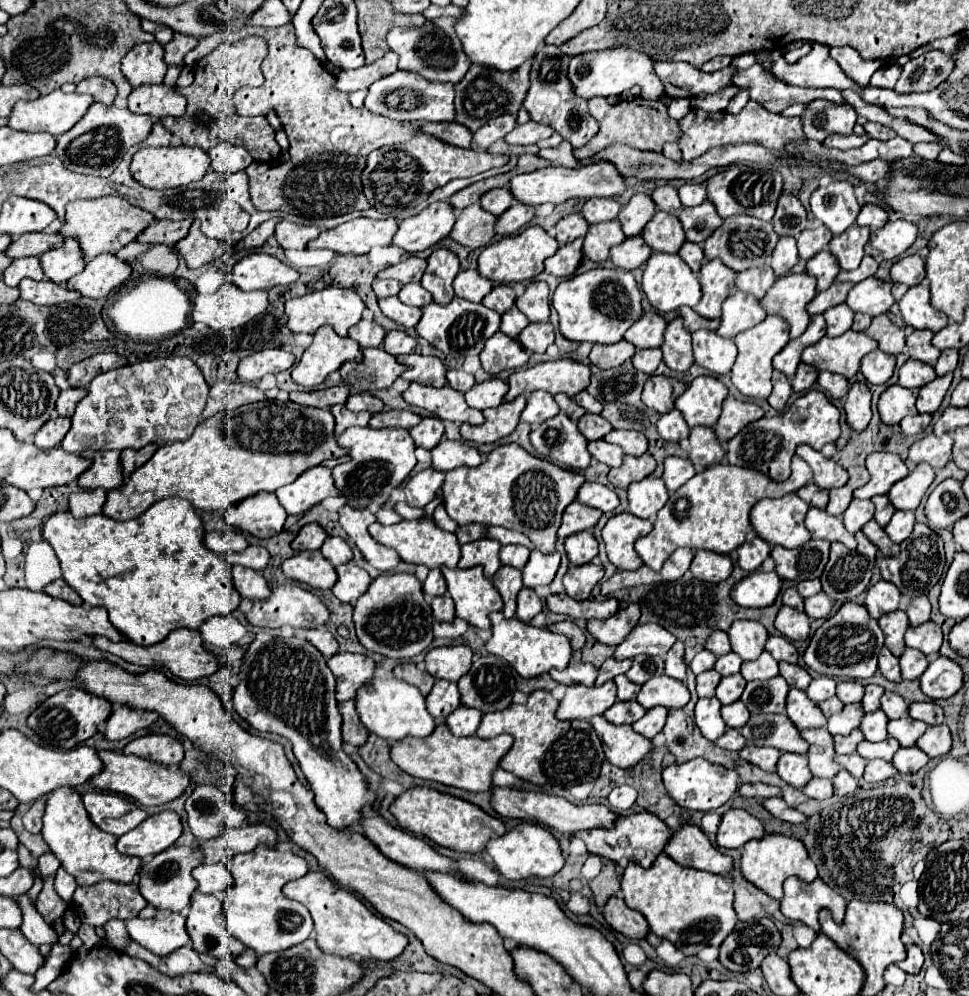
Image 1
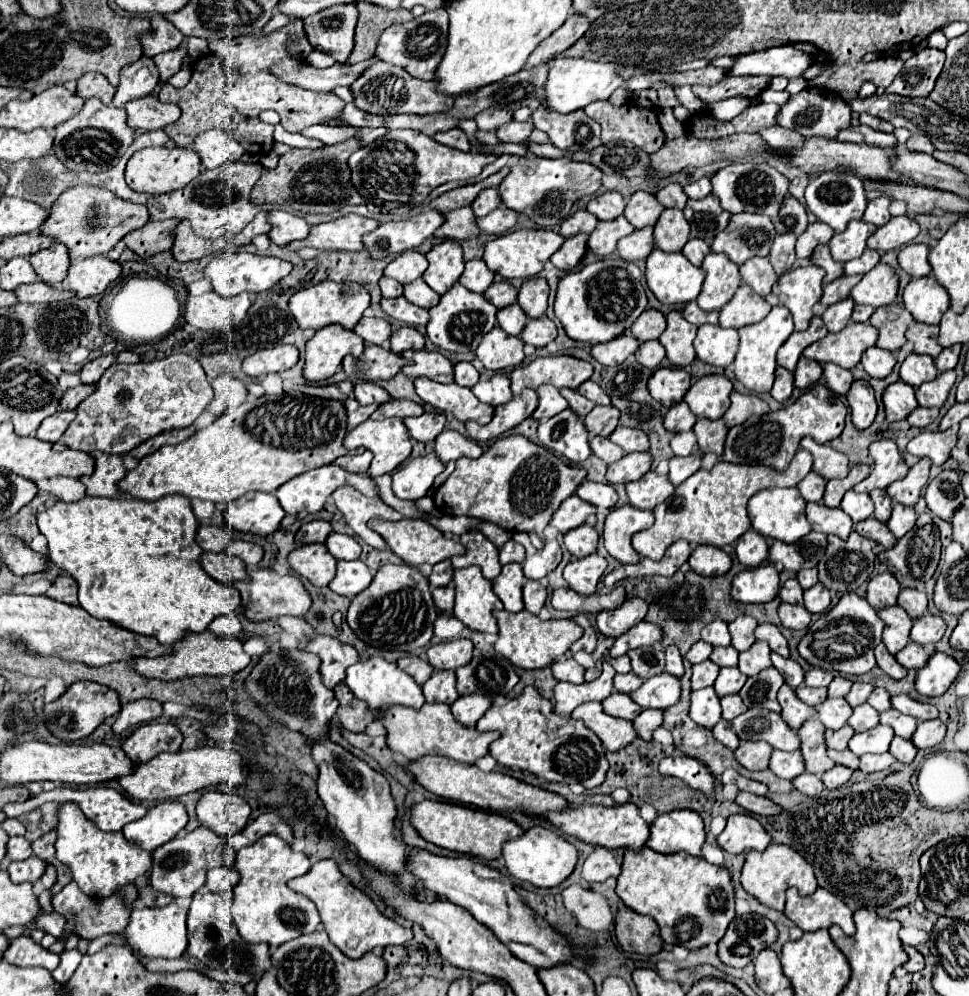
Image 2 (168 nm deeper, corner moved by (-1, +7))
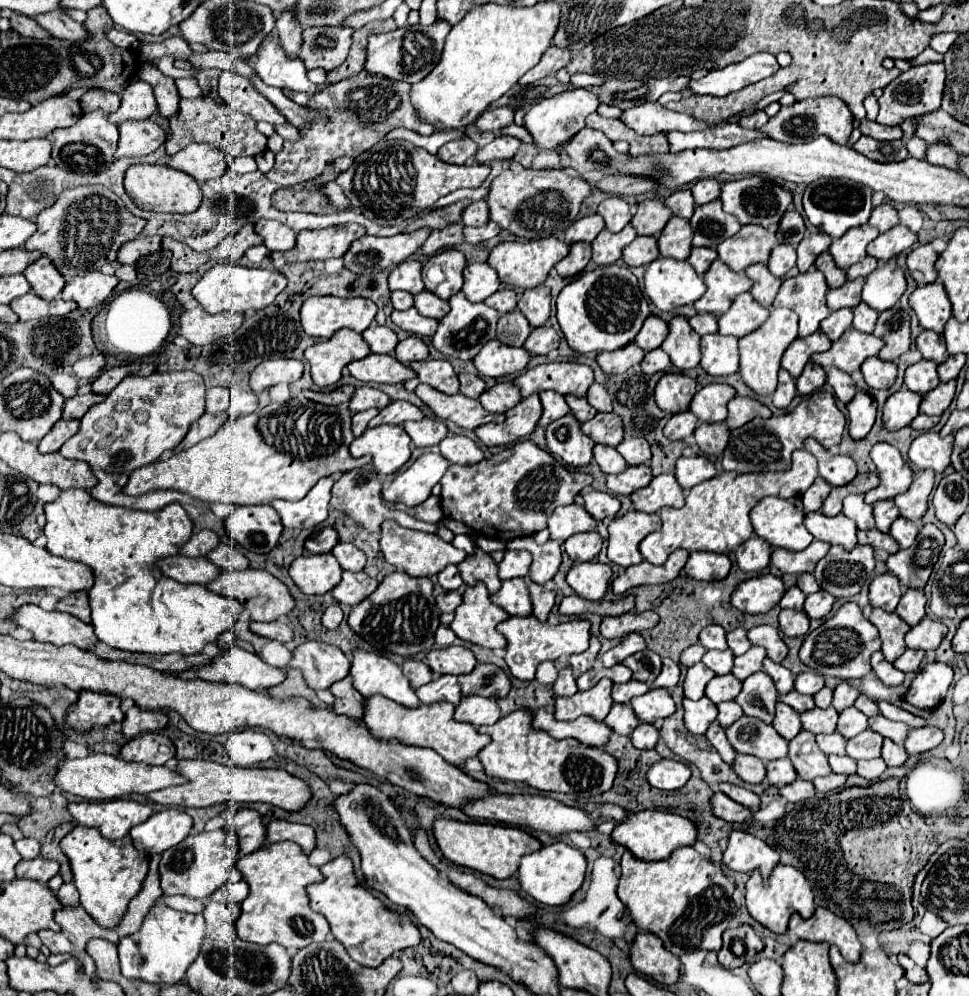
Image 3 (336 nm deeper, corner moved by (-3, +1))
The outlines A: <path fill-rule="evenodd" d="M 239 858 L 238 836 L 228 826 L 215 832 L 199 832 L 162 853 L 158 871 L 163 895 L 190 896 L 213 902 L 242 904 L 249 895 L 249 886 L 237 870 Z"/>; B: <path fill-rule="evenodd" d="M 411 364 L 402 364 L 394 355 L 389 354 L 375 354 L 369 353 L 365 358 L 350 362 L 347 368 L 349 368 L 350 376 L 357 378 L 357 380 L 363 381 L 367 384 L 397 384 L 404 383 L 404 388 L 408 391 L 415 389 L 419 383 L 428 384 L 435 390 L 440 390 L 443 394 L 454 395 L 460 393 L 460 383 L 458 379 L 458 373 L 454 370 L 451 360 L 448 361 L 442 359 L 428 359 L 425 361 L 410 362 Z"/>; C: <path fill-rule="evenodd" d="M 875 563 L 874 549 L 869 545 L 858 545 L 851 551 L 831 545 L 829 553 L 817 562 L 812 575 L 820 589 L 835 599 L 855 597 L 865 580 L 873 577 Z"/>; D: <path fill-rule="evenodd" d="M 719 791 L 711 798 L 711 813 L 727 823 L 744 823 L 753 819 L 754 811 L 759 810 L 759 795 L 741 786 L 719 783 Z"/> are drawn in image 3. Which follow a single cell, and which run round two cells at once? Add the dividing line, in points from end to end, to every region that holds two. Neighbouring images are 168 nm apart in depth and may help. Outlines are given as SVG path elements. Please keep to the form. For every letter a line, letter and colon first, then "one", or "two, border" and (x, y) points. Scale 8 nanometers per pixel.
A: two, border (240, 880), (221, 884), (206, 899)
B: two, border (408, 364), (416, 375), (404, 383)
C: one
D: two, border (720, 792), (722, 791), (728, 797), (753, 811)

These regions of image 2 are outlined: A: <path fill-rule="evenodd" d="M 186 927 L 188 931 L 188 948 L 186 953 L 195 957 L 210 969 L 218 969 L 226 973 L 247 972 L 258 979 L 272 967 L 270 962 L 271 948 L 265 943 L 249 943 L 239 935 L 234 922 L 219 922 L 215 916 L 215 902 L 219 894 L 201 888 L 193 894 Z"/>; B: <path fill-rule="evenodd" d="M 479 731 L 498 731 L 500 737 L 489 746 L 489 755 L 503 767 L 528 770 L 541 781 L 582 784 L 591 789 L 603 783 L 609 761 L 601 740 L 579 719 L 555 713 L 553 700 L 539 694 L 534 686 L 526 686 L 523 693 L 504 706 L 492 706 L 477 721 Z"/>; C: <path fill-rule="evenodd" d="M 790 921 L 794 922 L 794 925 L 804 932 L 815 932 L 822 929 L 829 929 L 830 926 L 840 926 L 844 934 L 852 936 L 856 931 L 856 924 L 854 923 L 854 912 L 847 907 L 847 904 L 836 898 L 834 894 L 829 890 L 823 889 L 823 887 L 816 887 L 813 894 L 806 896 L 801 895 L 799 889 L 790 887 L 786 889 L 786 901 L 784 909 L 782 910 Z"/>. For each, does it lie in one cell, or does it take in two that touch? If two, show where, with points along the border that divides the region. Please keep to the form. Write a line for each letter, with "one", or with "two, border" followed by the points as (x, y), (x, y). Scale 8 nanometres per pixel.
A: one
B: one
C: one

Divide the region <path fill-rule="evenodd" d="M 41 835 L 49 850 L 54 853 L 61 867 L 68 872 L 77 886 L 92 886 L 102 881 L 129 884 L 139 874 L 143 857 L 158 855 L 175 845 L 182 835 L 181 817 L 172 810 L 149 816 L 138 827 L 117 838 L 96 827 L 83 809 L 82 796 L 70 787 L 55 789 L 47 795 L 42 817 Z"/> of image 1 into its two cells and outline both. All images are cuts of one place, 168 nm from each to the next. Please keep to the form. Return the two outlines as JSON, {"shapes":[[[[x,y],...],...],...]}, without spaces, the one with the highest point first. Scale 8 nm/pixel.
{"shapes":[[[[61,787],[47,795],[42,822],[42,838],[77,886],[92,886],[102,881],[129,884],[139,874],[141,859],[118,852],[118,838],[102,832],[90,821],[83,809],[82,796],[74,788]]],[[[174,811],[156,813],[118,838],[118,852],[140,859],[158,855],[176,844],[182,835],[182,826],[181,817]]]]}

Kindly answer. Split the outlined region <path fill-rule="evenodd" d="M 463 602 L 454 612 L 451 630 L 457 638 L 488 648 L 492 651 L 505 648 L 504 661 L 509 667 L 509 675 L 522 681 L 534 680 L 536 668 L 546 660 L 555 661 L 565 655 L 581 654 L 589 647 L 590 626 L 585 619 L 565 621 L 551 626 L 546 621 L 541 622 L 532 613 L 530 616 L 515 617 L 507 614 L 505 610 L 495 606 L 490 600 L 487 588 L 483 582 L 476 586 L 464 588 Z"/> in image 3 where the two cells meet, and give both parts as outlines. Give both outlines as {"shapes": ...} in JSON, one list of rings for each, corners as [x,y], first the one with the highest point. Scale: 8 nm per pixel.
{"shapes":[[[[479,582],[476,586],[465,587],[462,596],[463,602],[457,607],[457,611],[454,612],[455,617],[450,625],[457,638],[465,640],[465,642],[477,644],[477,646],[482,648],[491,649],[492,651],[495,648],[504,649],[507,647],[507,639],[496,630],[496,627],[500,622],[509,619],[510,614],[507,614],[505,610],[491,602],[485,584]]],[[[532,613],[530,616],[515,617],[500,622],[496,630],[507,639],[504,661],[509,667],[509,675],[522,681],[534,680],[536,668],[546,660],[555,661],[565,655],[581,654],[589,647],[591,624],[585,619],[565,621],[551,626],[541,622]]]]}

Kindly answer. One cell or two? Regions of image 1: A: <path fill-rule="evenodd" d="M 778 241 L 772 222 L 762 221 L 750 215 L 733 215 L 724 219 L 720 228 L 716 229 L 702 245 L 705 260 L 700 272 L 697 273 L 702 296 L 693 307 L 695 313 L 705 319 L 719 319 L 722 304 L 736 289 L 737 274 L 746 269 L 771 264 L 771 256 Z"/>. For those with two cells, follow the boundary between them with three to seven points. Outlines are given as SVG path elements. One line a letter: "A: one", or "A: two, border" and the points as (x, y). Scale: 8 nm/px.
A: two, border (705, 260), (717, 257), (737, 273)

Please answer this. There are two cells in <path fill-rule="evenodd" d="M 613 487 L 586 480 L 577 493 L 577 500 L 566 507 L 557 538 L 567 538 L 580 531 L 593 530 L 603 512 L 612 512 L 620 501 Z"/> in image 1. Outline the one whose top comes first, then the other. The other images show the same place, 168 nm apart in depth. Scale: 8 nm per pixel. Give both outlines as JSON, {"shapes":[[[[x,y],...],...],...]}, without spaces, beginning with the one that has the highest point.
{"shapes":[[[[586,480],[584,485],[578,490],[577,500],[602,512],[612,512],[620,503],[616,494],[613,487]]],[[[578,500],[572,501],[564,511],[557,538],[567,538],[580,531],[592,531],[602,514],[603,512],[599,509],[588,507]]]]}

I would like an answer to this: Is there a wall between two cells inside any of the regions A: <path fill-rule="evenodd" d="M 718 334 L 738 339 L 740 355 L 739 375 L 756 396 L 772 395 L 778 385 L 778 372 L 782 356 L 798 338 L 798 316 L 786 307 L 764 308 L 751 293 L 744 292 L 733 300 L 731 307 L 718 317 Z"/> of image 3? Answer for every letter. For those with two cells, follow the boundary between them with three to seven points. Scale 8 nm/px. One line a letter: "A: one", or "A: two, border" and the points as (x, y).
A: two, border (769, 309), (767, 317), (755, 329), (738, 339)

